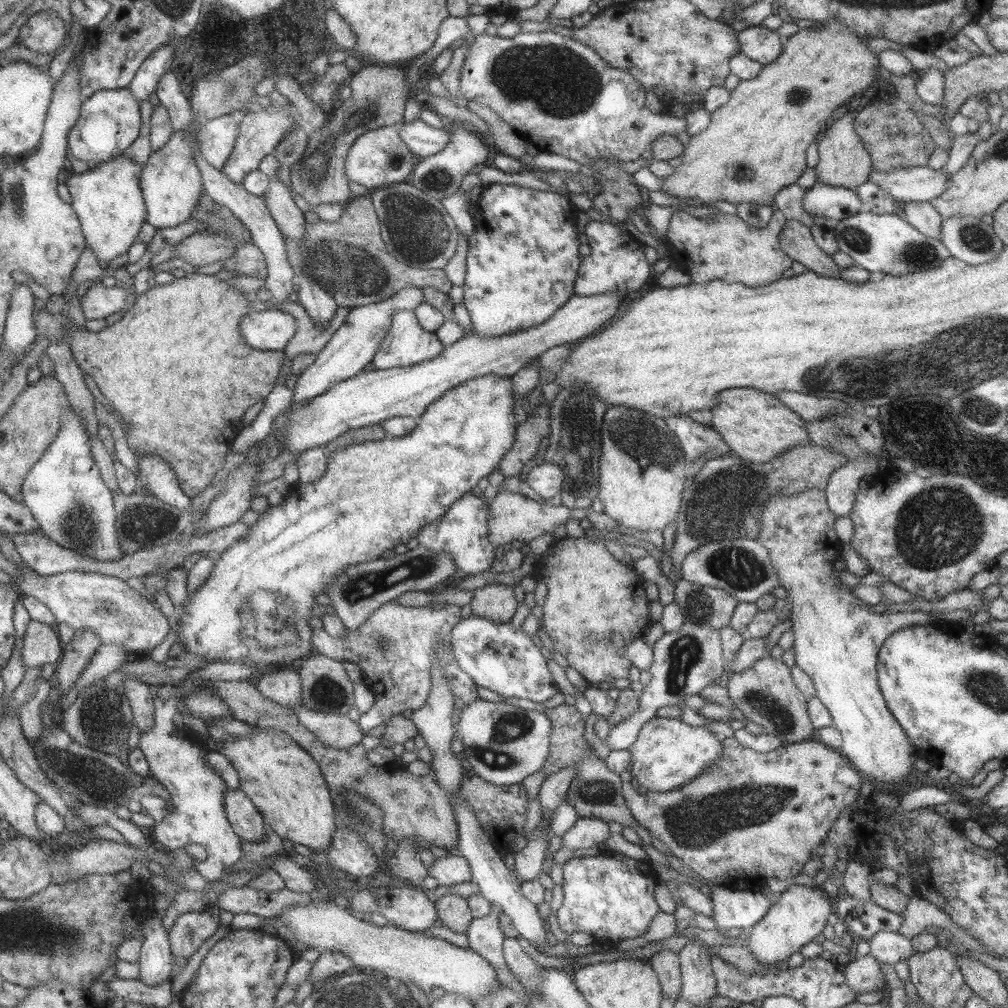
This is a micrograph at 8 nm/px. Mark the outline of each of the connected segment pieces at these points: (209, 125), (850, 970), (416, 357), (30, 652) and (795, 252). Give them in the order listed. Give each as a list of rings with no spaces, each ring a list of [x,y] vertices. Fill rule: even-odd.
[[[229,114],[207,119],[197,131],[201,156],[213,168],[221,170],[225,160],[231,154],[238,134],[237,116]]]
[[[867,954],[853,958],[843,966],[843,976],[845,984],[853,990],[855,995],[865,992],[878,992],[879,1001],[883,1000],[883,988],[886,982],[880,970],[879,962],[871,955]]]
[[[399,310],[391,316],[389,331],[371,363],[378,370],[412,366],[436,358],[444,348],[434,333],[421,328],[413,311]]]
[[[30,619],[22,636],[21,662],[25,671],[42,664],[57,665],[62,654],[55,626]]]
[[[786,220],[778,236],[779,246],[792,260],[821,276],[837,278],[840,268],[830,255],[813,242],[809,227],[796,220]]]

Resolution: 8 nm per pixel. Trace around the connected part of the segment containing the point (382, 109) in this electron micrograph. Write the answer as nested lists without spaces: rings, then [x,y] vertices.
[[[366,61],[353,73],[347,82],[351,97],[336,105],[324,128],[308,130],[309,138],[303,156],[290,168],[289,186],[292,192],[299,194],[311,206],[339,204],[343,208],[345,202],[353,197],[344,172],[349,147],[365,131],[400,123],[407,99],[405,80],[401,68],[372,61]]]

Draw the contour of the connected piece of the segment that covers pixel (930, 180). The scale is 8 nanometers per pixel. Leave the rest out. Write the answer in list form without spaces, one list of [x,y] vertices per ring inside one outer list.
[[[914,166],[895,169],[891,172],[879,172],[871,169],[869,182],[887,190],[896,201],[930,202],[947,189],[949,175],[942,169]]]

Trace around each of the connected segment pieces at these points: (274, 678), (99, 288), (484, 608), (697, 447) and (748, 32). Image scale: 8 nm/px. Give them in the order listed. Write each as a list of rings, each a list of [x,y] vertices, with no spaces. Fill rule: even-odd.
[[[288,665],[287,668],[275,668],[273,672],[264,672],[258,675],[256,689],[261,696],[279,704],[279,706],[293,707],[302,704],[301,678],[299,678],[296,666]]]
[[[95,283],[87,288],[85,296],[80,300],[80,306],[86,320],[99,320],[120,311],[127,311],[136,298],[133,289],[115,285],[105,287],[101,283]]]
[[[493,584],[474,589],[470,600],[472,614],[489,618],[491,622],[509,622],[518,605],[516,590]]]
[[[671,415],[665,420],[668,430],[679,440],[687,460],[697,460],[707,451],[715,451],[720,456],[730,454],[728,447],[710,428],[711,424],[699,424],[689,415]]]
[[[761,24],[750,25],[737,32],[737,40],[741,53],[763,65],[773,62],[782,51],[782,38]]]

